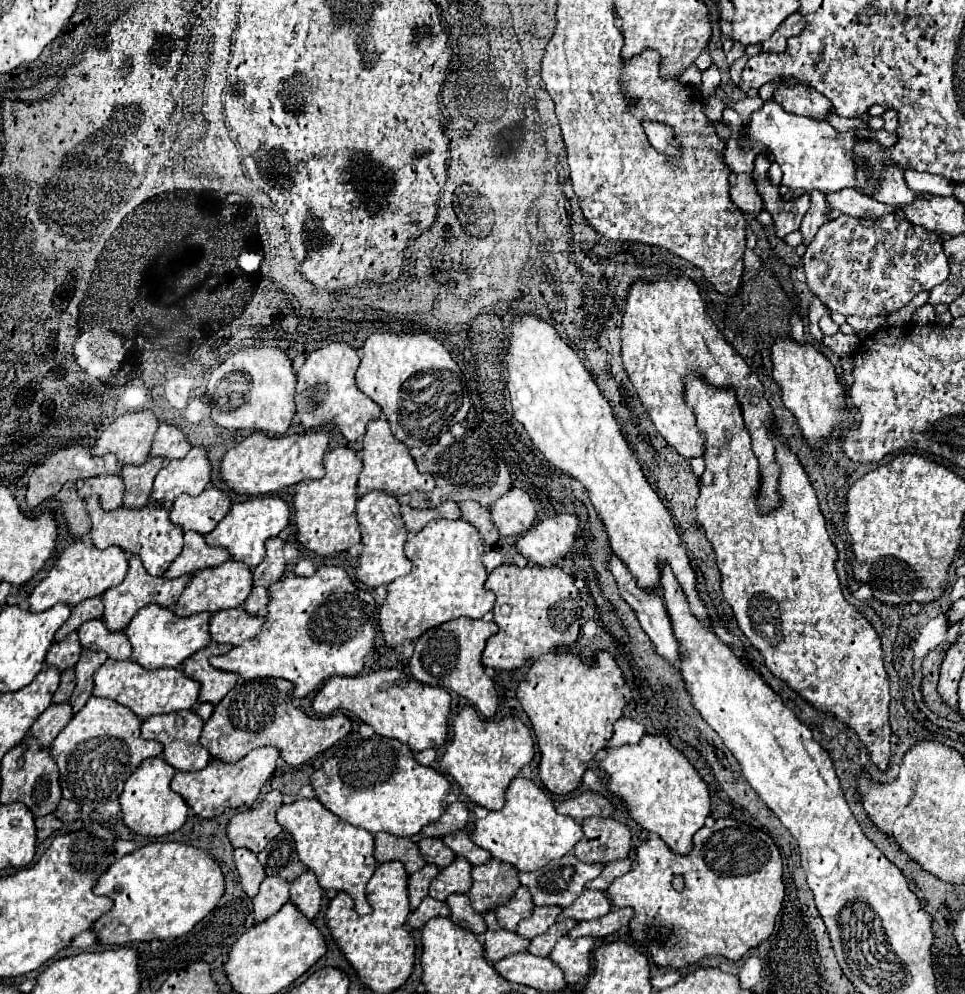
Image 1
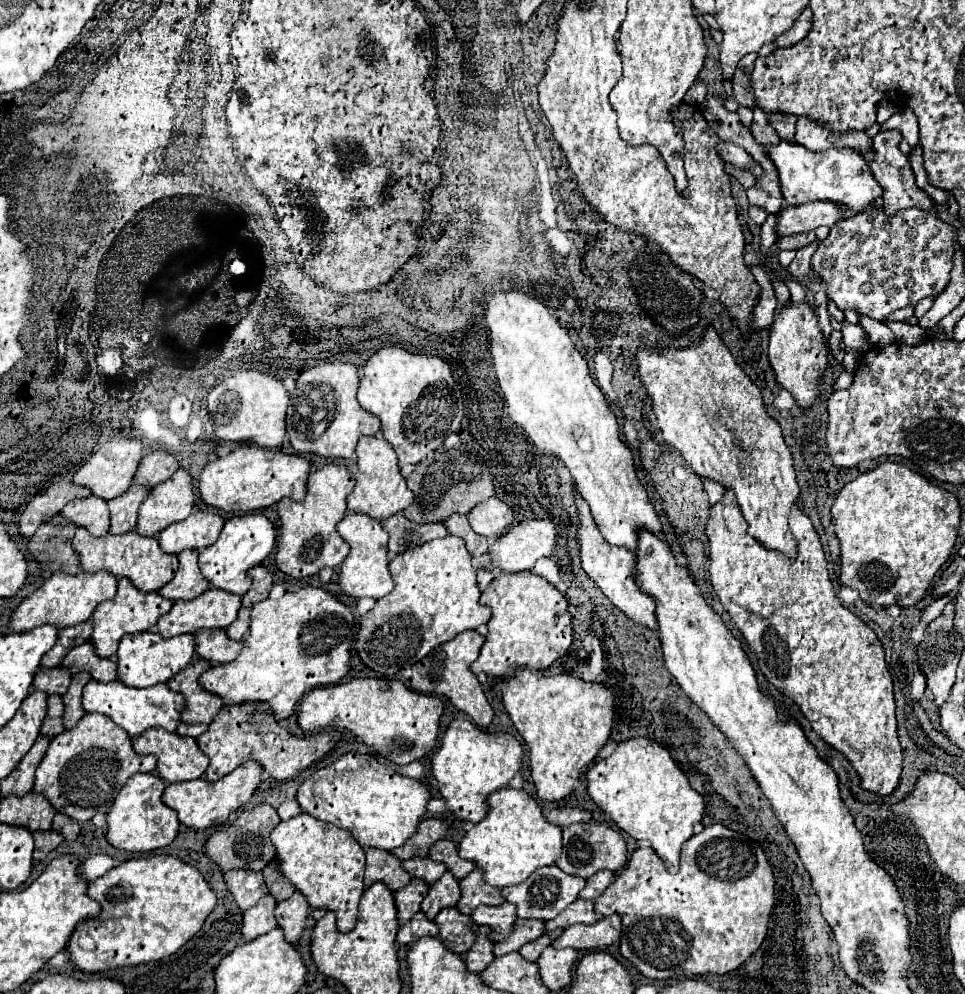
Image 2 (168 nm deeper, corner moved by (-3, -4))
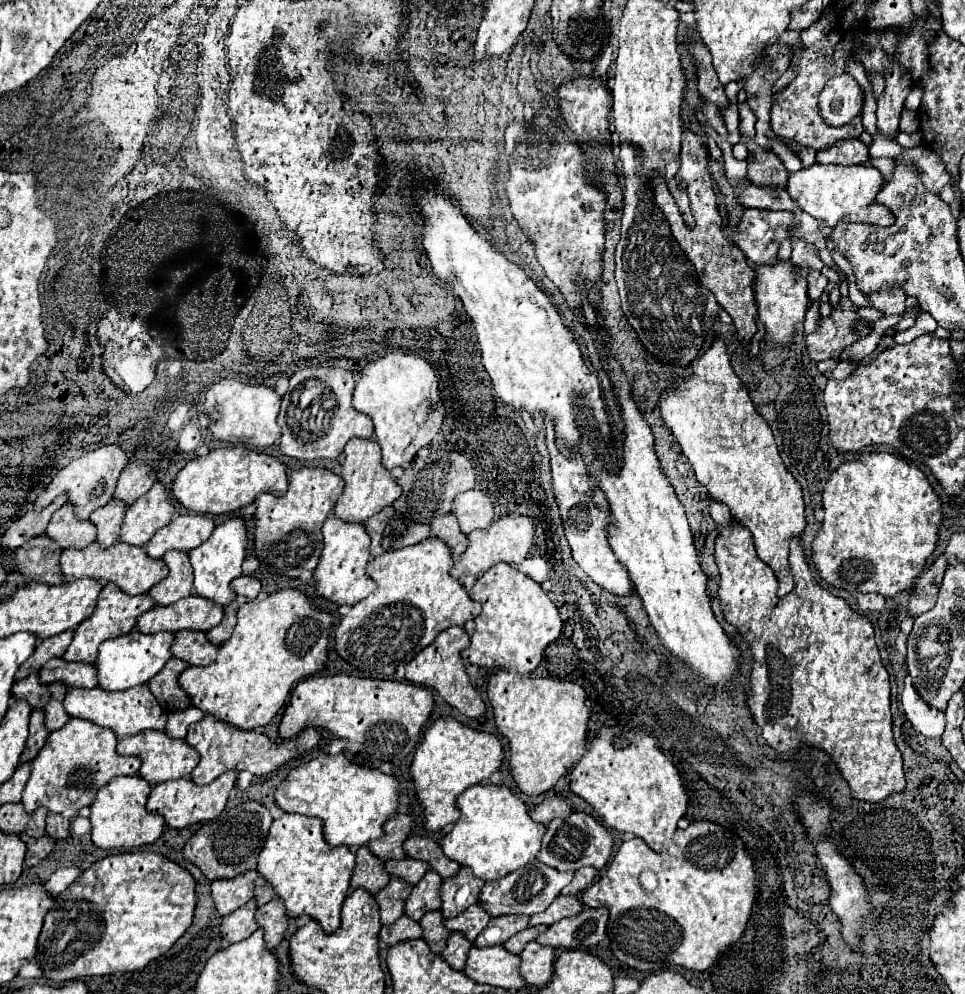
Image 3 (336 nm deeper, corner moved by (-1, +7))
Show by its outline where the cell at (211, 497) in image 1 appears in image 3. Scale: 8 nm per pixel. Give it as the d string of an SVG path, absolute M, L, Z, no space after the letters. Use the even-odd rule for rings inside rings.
M186 513L178 515L174 521L168 523L168 527L162 527L156 531L156 535L148 541L146 551L150 557L160 559L170 549L190 551L204 543L214 529L214 521L200 513Z

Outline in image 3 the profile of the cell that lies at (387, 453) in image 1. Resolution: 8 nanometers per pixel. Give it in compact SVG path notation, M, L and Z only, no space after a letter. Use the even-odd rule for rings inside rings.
M354 437L344 447L344 465L342 465L342 477L344 477L344 493L340 495L334 515L350 521L350 523L364 523L372 515L376 515L386 505L392 505L400 497L400 485L390 475L390 471L384 469L380 461L380 445L376 445L374 439L362 439Z

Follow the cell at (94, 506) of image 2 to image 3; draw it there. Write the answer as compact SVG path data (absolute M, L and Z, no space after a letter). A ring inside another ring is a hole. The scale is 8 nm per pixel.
M64 503L50 519L46 535L56 541L60 549L86 547L96 539L96 527L90 521L78 521L72 505Z

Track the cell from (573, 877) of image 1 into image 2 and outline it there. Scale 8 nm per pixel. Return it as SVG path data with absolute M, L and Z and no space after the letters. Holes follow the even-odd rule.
M546 866L546 868L540 868L538 872L530 874L522 884L502 888L500 892L502 892L502 898L506 898L506 902L510 902L510 904L516 906L516 916L518 918L552 920L568 904L572 904L578 898L578 892L584 888L584 884L586 884L586 880L582 880L578 876L564 874L558 866Z

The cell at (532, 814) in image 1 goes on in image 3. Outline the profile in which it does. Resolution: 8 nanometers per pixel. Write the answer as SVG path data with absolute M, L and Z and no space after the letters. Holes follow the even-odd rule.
M474 785L470 789L466 789L460 797L458 797L458 805L460 805L460 819L454 823L452 831L444 837L442 841L442 851L446 853L446 857L458 861L460 865L468 865L476 877L484 879L484 881L494 881L500 879L524 865L528 865L530 861L536 859L536 853L540 853L540 841L546 833L546 825L532 821L526 803L516 797L516 793L506 787L506 785Z

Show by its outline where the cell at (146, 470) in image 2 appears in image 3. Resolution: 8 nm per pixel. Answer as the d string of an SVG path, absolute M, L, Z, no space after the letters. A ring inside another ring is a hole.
M130 461L130 465L122 471L114 497L122 499L126 505L132 505L138 497L142 497L150 487L156 483L156 475L152 475L152 469L146 463Z

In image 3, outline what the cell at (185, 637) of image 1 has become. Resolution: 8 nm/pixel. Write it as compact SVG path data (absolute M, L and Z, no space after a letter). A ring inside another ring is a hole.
M134 629L124 637L104 641L96 659L98 685L108 691L122 691L148 683L172 657L172 637L174 633L140 633L138 629Z

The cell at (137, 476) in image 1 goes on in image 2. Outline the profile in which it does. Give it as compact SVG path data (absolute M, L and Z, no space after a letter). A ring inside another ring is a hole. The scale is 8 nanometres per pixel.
M130 486L118 500L108 502L110 510L110 534L126 534L136 528L136 516L138 516L138 506L142 500L150 494L148 488L142 486Z

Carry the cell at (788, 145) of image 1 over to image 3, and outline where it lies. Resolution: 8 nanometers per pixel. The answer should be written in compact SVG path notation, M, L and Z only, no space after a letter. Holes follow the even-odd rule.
M814 163L810 167L802 167L796 173L790 173L788 177L788 195L798 203L802 211L808 215L826 221L830 227L834 227L842 215L848 215L850 221L856 223L872 223L872 225L892 225L894 217L888 209L880 205L872 205L876 199L876 193L882 189L882 175L872 165L820 165Z

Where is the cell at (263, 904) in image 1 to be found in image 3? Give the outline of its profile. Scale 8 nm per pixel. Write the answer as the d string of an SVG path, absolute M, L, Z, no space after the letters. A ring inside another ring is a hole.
M256 899L248 901L248 905L242 905L240 909L236 909L232 915L226 915L222 919L222 935L226 941L236 943L240 939L250 937L260 925L256 925Z

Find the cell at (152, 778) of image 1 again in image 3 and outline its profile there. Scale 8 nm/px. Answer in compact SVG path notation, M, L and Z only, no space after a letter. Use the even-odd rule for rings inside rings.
M140 775L114 777L108 785L104 785L94 803L90 805L90 821L92 821L92 841L100 849L130 849L154 843L164 829L164 817L158 813L148 813L146 799L150 795L152 785Z

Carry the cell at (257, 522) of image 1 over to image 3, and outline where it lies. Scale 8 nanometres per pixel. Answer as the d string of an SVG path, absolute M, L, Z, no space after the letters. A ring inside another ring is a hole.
M230 517L224 523L216 525L210 539L206 539L200 547L192 549L190 563L194 567L194 591L206 599L212 599L220 605L228 605L236 599L236 591L232 589L232 579L242 575L242 563L246 559L248 549L248 523L242 517Z

